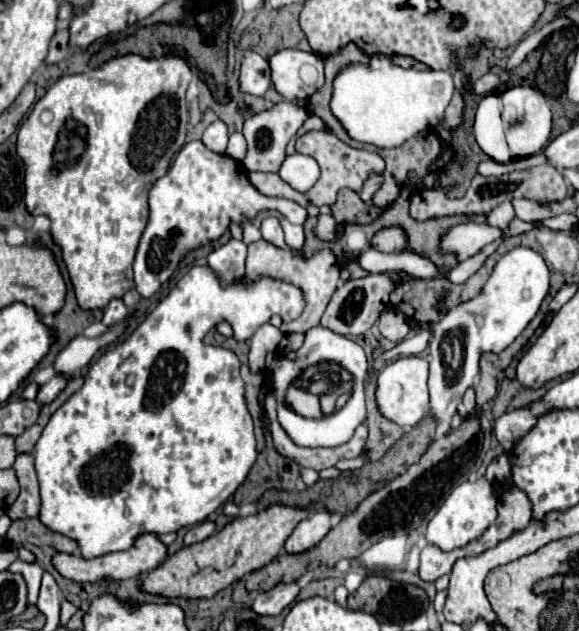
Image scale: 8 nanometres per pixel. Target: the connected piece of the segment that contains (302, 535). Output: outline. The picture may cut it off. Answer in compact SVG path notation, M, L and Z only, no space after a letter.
M325 510L311 512L287 538L285 552L307 552L307 548L315 548L315 544L319 544L319 540L331 530L329 518L331 514Z

